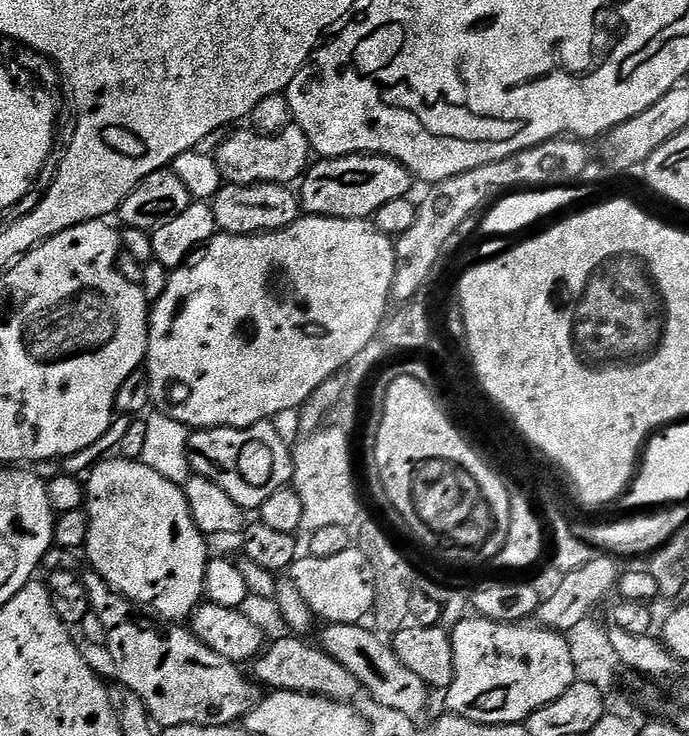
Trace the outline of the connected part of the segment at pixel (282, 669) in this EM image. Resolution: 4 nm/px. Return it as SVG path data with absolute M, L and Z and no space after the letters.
M292 634L285 635L285 637L285 640L276 640L273 644L271 641L254 661L255 679L261 685L264 683L265 689L277 692L305 692L307 696L325 696L327 700L339 700L341 702L355 701L355 696L361 695L362 689L354 678L354 674L350 674L350 670L346 670L346 666L342 666L334 658L330 658L330 654L325 652L323 648L315 643L312 643L313 645L307 644L304 641L307 639L297 638Z

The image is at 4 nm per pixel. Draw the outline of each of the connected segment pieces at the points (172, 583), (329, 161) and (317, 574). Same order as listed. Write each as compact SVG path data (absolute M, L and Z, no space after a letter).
M115 459L102 461L86 476L86 553L92 563L89 564L91 571L96 572L113 590L121 592L133 604L145 604L153 608L157 617L168 622L187 621L205 599L204 579L210 559L209 541L198 530L181 485L170 482L170 478L162 478L158 470L150 470L150 466L139 460Z
M375 154L320 158L309 167L298 184L300 207L310 216L329 216L339 220L368 220L394 198L411 193L414 177L396 160Z
M353 546L342 550L342 554L334 554L331 558L318 558L311 554L301 555L292 563L290 579L302 598L310 606L313 617L324 619L328 624L358 624L373 615L376 606L376 575L372 569L372 563L366 553L359 546Z

